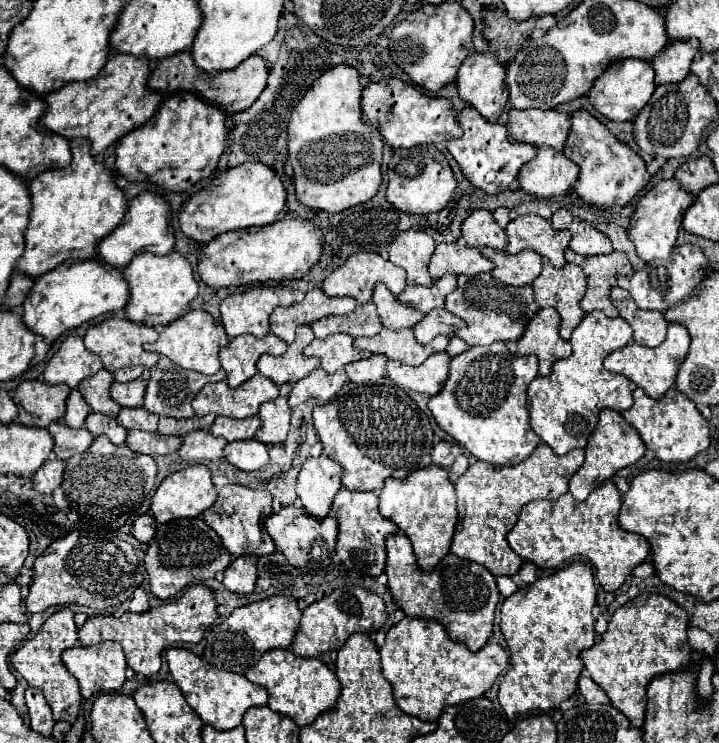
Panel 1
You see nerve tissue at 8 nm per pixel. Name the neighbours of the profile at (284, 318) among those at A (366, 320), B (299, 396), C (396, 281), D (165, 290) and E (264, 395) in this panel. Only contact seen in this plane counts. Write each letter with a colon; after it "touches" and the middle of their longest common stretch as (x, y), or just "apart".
A: touches (335, 314)
B: apart
C: touches (339, 296)
D: apart
E: apart

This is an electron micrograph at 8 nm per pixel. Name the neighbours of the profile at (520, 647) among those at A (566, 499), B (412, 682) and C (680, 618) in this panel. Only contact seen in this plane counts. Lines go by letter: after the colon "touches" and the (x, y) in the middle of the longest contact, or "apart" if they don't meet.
A: touches (576, 559)
B: touches (504, 671)
C: touches (584, 649)

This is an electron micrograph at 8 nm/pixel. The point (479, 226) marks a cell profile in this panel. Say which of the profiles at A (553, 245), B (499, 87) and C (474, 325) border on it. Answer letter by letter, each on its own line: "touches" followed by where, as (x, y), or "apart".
A: touches (507, 237)
B: apart
C: apart

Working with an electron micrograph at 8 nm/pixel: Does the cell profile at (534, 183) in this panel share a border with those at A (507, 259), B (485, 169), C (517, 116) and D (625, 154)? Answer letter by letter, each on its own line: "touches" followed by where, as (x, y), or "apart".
A: apart
B: touches (526, 163)
C: touches (549, 146)
D: touches (572, 164)

